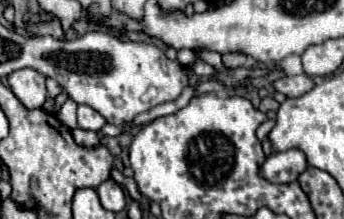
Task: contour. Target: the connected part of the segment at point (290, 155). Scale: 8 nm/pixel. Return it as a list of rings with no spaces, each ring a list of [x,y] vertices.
[[[285,150],[285,152],[273,152],[265,164],[261,166],[261,174],[275,184],[295,182],[303,172],[307,170],[307,160],[301,150]]]

